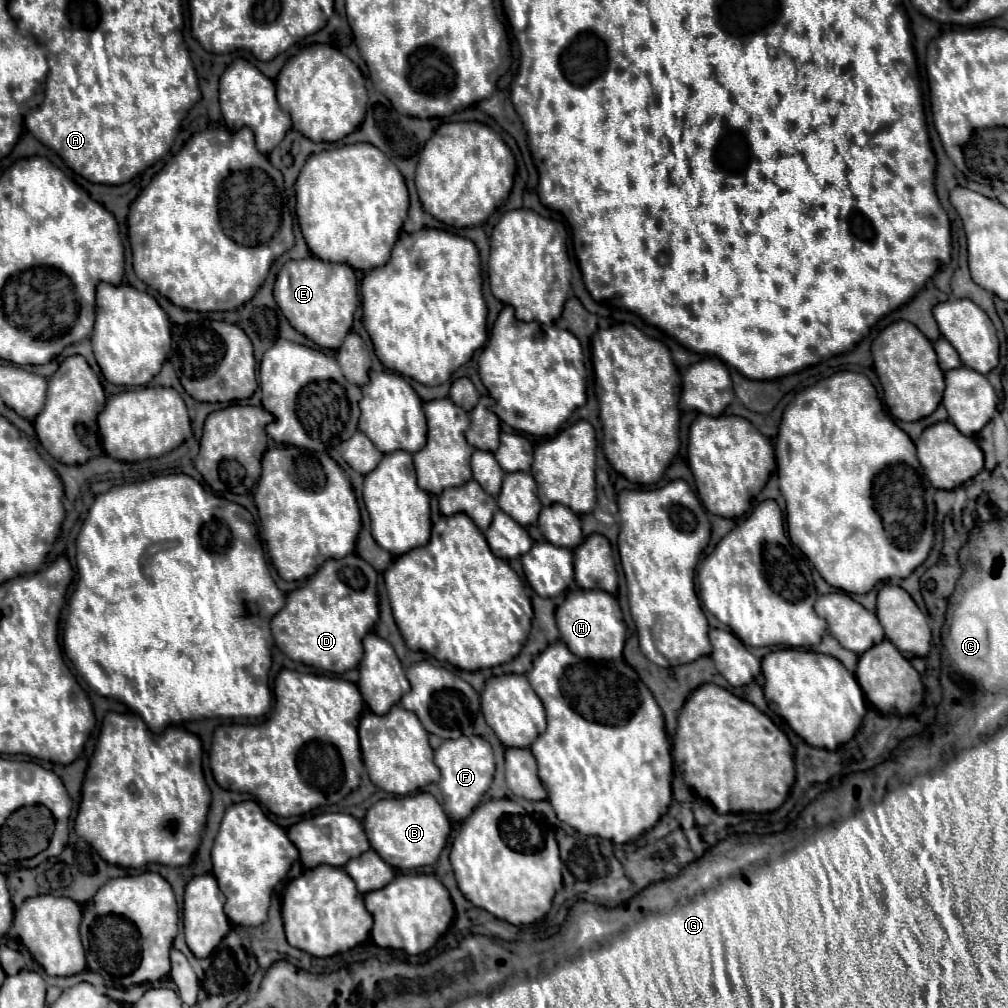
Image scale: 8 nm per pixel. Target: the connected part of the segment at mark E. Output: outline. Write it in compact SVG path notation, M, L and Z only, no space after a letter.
M313 255L287 261L275 279L273 295L287 321L323 349L339 349L345 335L351 331L353 313L359 305L355 271L345 263L325 263Z

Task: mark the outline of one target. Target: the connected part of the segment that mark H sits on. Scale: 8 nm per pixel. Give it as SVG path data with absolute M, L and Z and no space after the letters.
M573 589L557 607L557 627L561 641L585 659L621 659L625 645L625 623L613 595L599 589Z

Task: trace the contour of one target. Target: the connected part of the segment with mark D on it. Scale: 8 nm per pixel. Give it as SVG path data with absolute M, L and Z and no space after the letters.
M349 555L339 561L325 561L319 573L307 583L287 595L285 607L271 619L275 645L293 661L343 673L359 665L363 657L361 639L368 634L379 619L375 571L365 567L365 561Z

